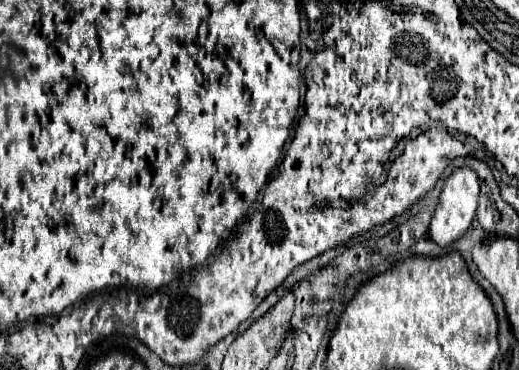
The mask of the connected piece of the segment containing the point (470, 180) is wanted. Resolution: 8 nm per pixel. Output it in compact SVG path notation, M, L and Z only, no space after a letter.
M470 167L454 169L446 177L444 187L440 191L438 205L436 205L436 211L430 221L430 239L434 243L438 243L440 247L446 247L446 245L454 243L456 239L460 239L466 233L466 229L470 227L476 207L478 207L478 175L476 175L476 171Z

